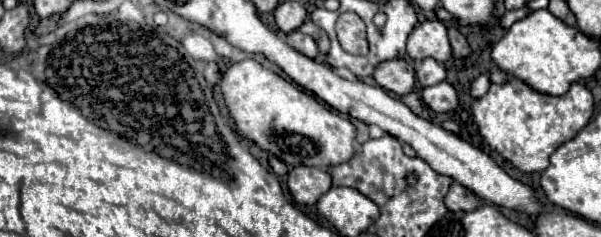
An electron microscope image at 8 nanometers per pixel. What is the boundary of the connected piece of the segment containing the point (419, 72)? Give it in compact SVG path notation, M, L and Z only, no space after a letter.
M428 57L428 59L424 59L416 67L416 77L418 77L418 81L420 81L422 87L436 85L436 83L440 83L440 81L446 79L446 69L444 69L444 65L440 65L438 61L434 61L434 59Z

